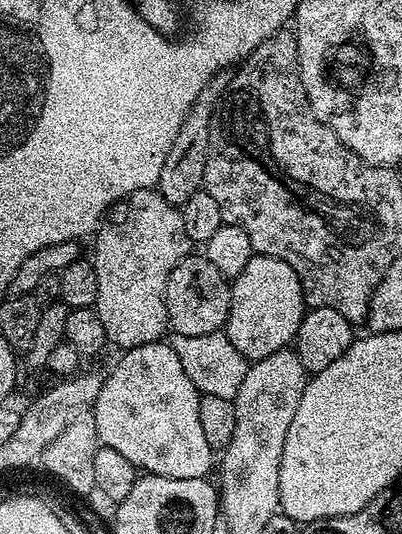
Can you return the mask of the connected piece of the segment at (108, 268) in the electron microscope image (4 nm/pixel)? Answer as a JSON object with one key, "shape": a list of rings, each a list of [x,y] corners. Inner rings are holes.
{"shape":[[[157,189],[137,191],[135,195],[129,196],[126,205],[126,220],[123,223],[118,223],[115,227],[99,226],[93,236],[94,255],[92,254],[96,269],[96,301],[93,308],[98,312],[100,325],[104,325],[107,340],[122,347],[121,349],[156,343],[167,334],[165,285],[172,269],[192,251],[181,210],[165,199]]]}

